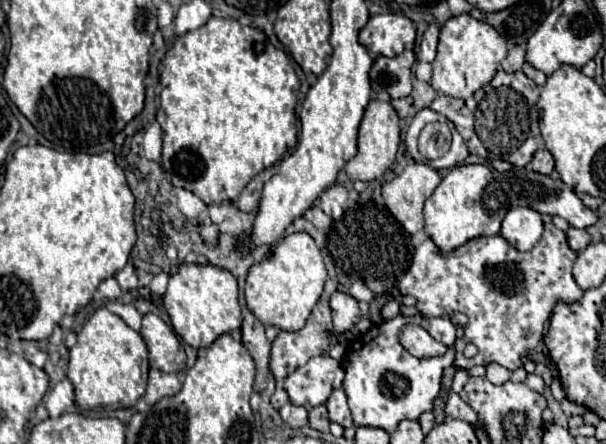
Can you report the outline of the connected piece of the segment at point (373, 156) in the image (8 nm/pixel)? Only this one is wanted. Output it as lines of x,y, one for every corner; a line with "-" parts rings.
372,99
366,105
366,113
364,113
364,117
360,121
360,129
358,129
358,155
344,165
344,171
352,181
356,181
356,179
374,181
374,179
382,177
384,171
392,165
396,151
398,151
398,143
400,143
400,123
398,121
400,119
390,103

